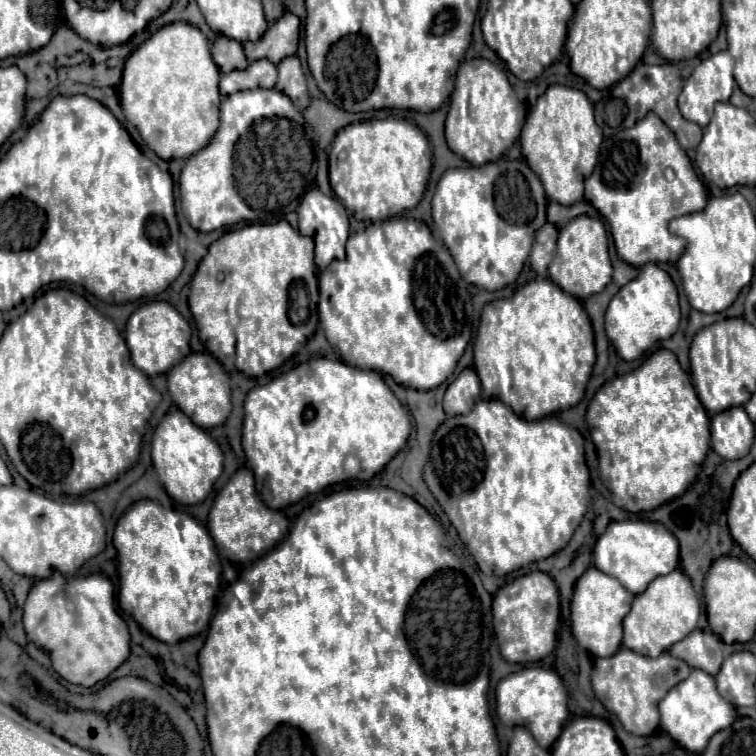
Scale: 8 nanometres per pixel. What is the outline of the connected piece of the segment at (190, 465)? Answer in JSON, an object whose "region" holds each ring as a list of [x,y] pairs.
{"region":[[[170,409],[154,431],[152,439],[154,469],[166,493],[182,505],[196,505],[206,499],[206,495],[212,491],[216,479],[222,473],[222,459],[224,457],[216,441],[204,429],[194,425],[188,415],[182,415],[182,411],[178,409]]]}

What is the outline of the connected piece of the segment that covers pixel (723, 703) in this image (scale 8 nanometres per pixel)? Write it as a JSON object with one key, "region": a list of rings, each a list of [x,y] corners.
{"region":[[[692,669],[692,673],[682,683],[672,687],[666,693],[666,697],[660,701],[660,717],[662,717],[660,727],[674,741],[678,741],[684,749],[688,749],[692,753],[702,753],[712,735],[730,727],[730,723],[736,717],[736,707],[720,697],[712,675]]]}

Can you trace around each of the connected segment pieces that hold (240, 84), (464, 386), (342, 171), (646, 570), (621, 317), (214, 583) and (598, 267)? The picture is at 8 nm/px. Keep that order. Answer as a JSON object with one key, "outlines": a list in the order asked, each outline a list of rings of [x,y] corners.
{"outlines":[[[[258,59],[258,63],[250,63],[242,71],[232,71],[220,77],[220,93],[232,95],[244,89],[272,89],[276,85],[276,65],[268,59]]],[[[466,367],[444,393],[444,411],[448,415],[466,415],[480,395],[480,379],[472,367]]],[[[396,117],[372,118],[338,131],[330,151],[330,185],[354,219],[388,219],[420,203],[430,167],[430,143],[415,124]]],[[[638,518],[612,521],[596,541],[594,567],[614,575],[630,593],[640,595],[658,575],[666,575],[678,567],[678,539],[662,523]]],[[[646,263],[638,277],[624,285],[606,309],[606,333],[624,361],[638,359],[656,341],[670,339],[680,323],[678,291],[670,275],[656,263]]],[[[142,499],[134,503],[116,523],[114,545],[118,549],[120,607],[130,613],[142,629],[164,643],[178,643],[208,627],[214,609],[214,595],[220,587],[220,561],[210,533],[192,515],[166,509],[158,501]]],[[[580,215],[572,219],[564,229],[560,229],[556,257],[548,267],[548,275],[558,287],[578,299],[586,299],[594,293],[600,293],[610,283],[612,263],[608,255],[608,235],[600,219]]]]}

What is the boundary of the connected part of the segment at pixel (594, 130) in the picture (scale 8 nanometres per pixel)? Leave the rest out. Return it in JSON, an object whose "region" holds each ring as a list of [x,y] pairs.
{"region":[[[550,85],[528,115],[520,143],[526,163],[542,179],[548,199],[562,205],[572,205],[582,199],[584,179],[592,173],[602,145],[602,129],[596,125],[592,103],[582,91]]]}

